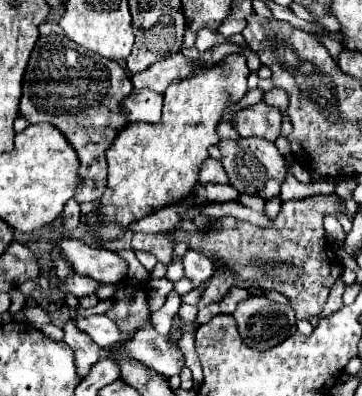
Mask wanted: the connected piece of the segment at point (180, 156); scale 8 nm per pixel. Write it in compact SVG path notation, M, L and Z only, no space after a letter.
M229 55L221 65L197 71L193 77L167 87L159 123L129 123L109 147L107 187L101 207L83 215L85 225L103 225L103 243L121 239L131 223L193 191L199 169L209 157L207 149L219 143L217 127L223 111L239 103L247 93L249 69L243 55Z

